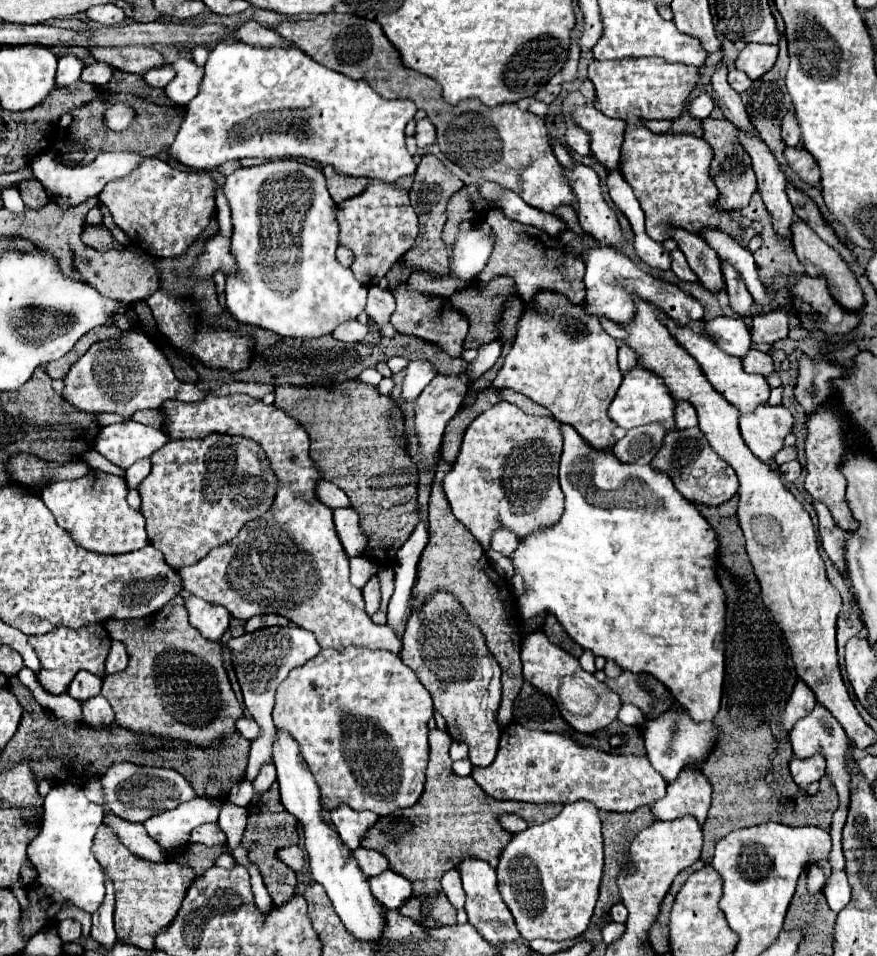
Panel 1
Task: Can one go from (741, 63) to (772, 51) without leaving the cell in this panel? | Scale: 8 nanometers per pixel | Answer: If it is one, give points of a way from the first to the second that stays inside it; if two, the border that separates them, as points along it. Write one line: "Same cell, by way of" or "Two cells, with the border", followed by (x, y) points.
Same cell, by way of (755, 53)

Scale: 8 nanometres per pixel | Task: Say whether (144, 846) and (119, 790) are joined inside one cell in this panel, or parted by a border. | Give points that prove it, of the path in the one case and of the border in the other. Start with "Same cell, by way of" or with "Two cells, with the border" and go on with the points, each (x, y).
Two cells, with the border (106, 814), (117, 816), (120, 820), (125, 820), (131, 823), (143, 823)

